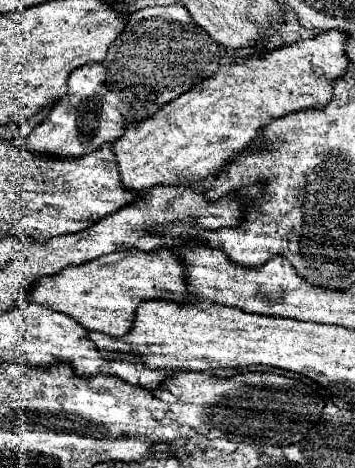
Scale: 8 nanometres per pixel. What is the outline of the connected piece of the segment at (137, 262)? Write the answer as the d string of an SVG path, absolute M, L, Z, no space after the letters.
M157 248L151 252L123 250L101 256L85 266L67 266L61 274L41 278L33 286L29 300L71 316L87 330L109 336L125 336L133 326L139 302L171 300L185 304L197 302L197 296L187 290L185 266L179 252L175 248Z

